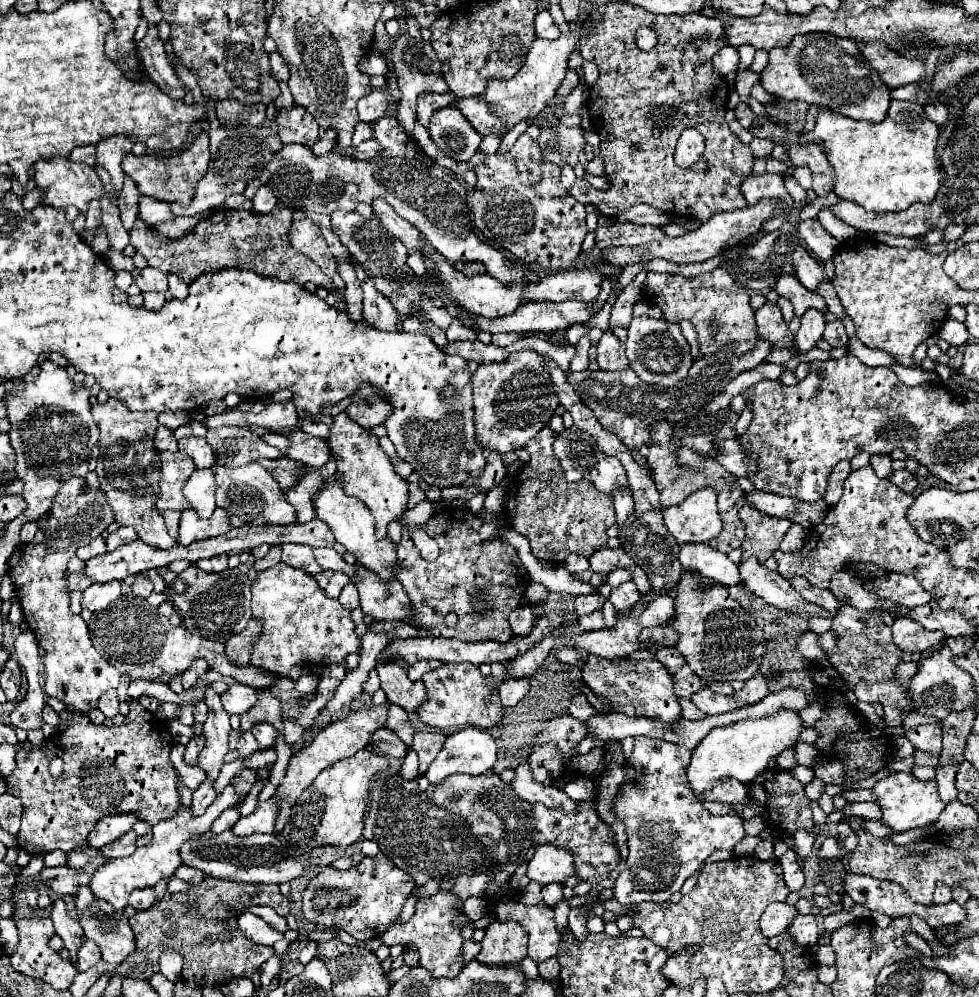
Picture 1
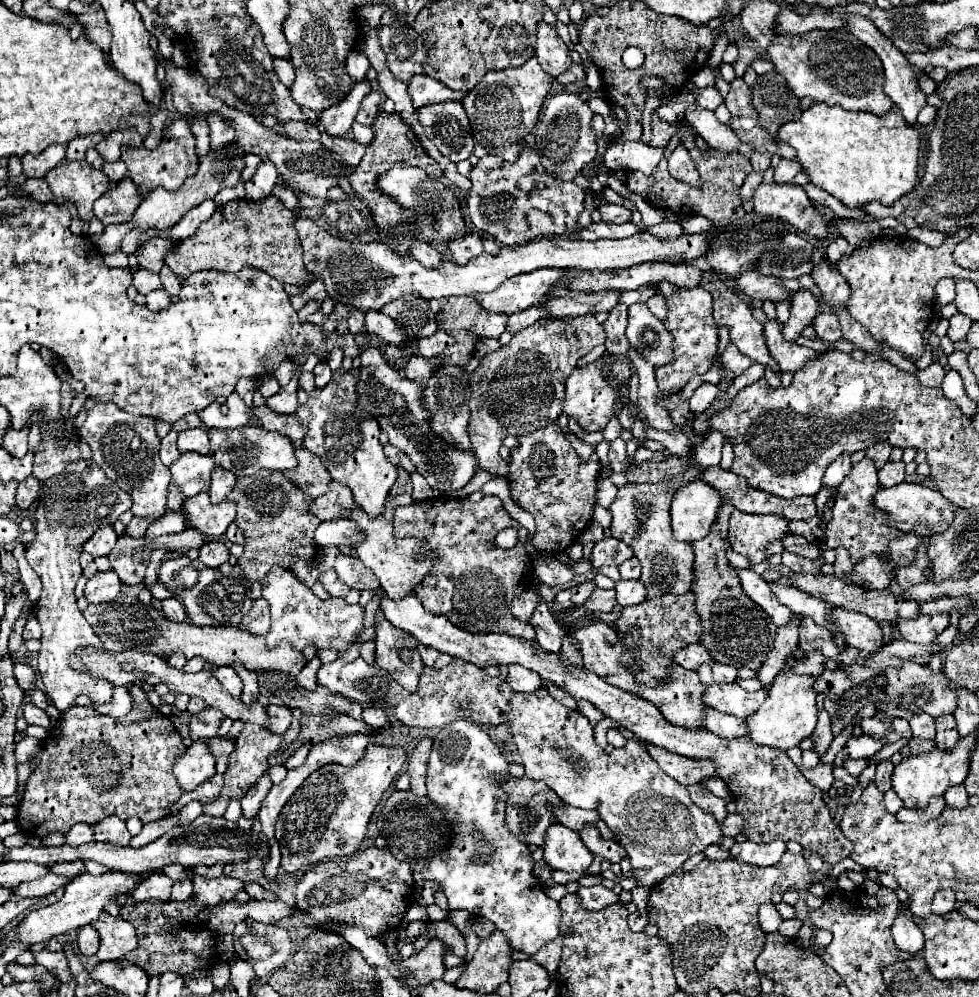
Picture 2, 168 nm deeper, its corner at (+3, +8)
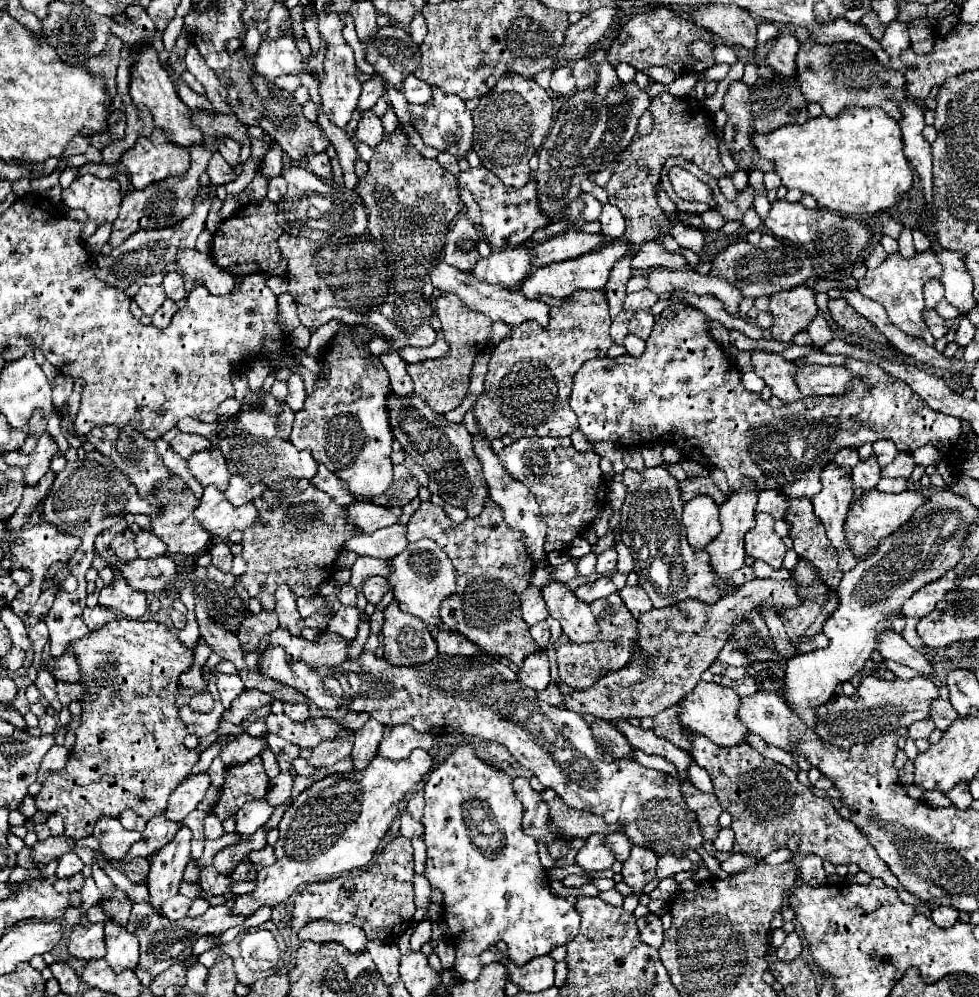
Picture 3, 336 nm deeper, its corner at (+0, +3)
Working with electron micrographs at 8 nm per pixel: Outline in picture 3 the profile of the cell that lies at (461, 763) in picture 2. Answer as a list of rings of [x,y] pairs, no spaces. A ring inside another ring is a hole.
[[[469,741],[455,745],[451,755],[431,771],[425,783],[425,813],[421,819],[425,827],[423,841],[427,845],[425,877],[445,897],[443,917],[457,951],[453,969],[463,981],[475,981],[479,977],[483,965],[477,955],[497,941],[507,943],[509,959],[515,965],[525,965],[533,957],[547,955],[553,947],[569,943],[579,931],[575,907],[551,893],[547,871],[537,855],[537,843],[521,827],[523,807],[517,795],[513,795],[511,783],[513,779],[503,769],[481,761]]]

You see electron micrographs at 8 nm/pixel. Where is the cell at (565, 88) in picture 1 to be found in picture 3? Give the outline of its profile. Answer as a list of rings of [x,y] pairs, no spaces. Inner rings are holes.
[[[579,59],[573,65],[573,77],[577,79],[577,89],[591,89],[597,83],[597,65],[587,59]]]

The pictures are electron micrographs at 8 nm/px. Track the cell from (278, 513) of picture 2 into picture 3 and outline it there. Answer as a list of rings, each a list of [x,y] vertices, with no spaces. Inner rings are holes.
[[[285,479],[281,483],[275,483],[267,487],[265,495],[259,495],[253,505],[257,507],[257,523],[253,527],[243,531],[243,551],[241,557],[247,563],[247,571],[241,575],[243,587],[249,591],[251,597],[257,597],[263,605],[263,611],[273,611],[273,593],[279,583],[285,583],[291,587],[295,595],[313,597],[319,591],[319,585],[325,579],[331,579],[333,575],[333,561],[339,555],[343,541],[351,535],[357,535],[357,529],[345,523],[345,511],[341,505],[337,505],[327,493],[311,487],[307,479]]]

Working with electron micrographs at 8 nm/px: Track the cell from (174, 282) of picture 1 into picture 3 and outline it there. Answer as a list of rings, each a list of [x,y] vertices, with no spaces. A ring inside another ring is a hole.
[[[169,271],[169,273],[165,275],[163,287],[165,287],[167,297],[173,299],[173,301],[177,301],[177,303],[187,297],[187,291],[185,291],[185,287],[183,287],[183,279],[181,279],[181,275],[175,273],[175,271]]]

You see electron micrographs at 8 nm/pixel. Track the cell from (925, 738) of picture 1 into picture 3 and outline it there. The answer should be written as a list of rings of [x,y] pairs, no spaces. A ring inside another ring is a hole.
[[[931,719],[915,721],[915,723],[909,725],[909,737],[911,737],[911,739],[927,739],[933,729],[935,729],[935,725],[933,725]]]

